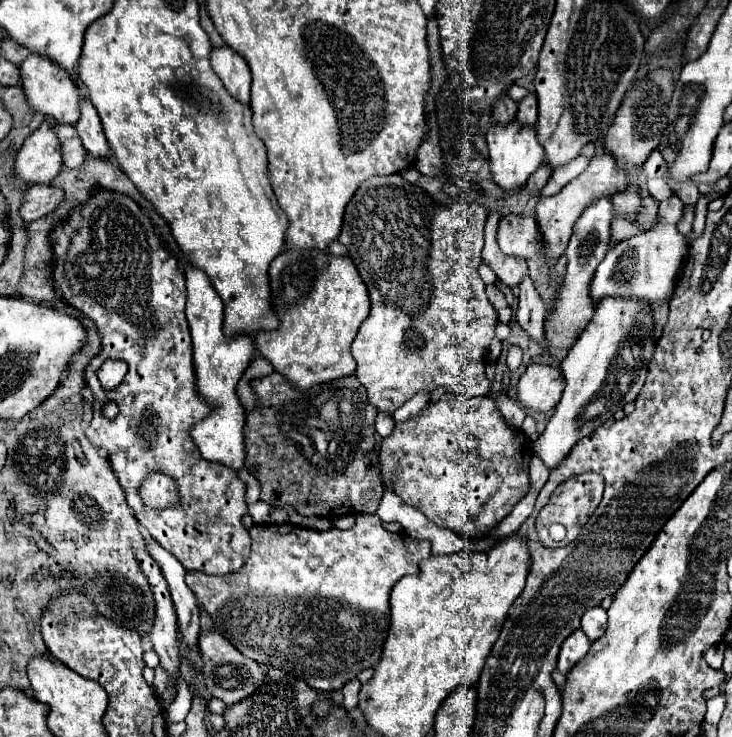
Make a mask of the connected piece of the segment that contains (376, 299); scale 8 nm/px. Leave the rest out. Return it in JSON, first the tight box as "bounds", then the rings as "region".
{"bounds":[339,174,499,414],"region":[[[399,174],[361,182],[349,200],[339,242],[347,246],[371,298],[371,314],[363,320],[353,340],[353,358],[357,360],[355,376],[367,388],[369,400],[377,410],[393,414],[417,392],[433,392],[437,386],[445,386],[447,394],[489,394],[491,382],[485,376],[483,358],[499,320],[485,296],[485,284],[477,272],[481,264],[485,220],[487,208],[479,202],[441,206],[419,184],[407,182]]]}

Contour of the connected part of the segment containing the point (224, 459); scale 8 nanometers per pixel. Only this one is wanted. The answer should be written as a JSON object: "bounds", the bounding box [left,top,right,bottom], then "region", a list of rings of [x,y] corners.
{"bounds":[185,268,253,470],"region":[[[197,268],[185,270],[187,280],[187,322],[191,330],[193,342],[193,370],[195,370],[195,388],[197,396],[207,402],[209,414],[191,426],[191,436],[201,452],[201,458],[207,462],[217,462],[221,466],[229,466],[231,470],[241,470],[245,462],[243,448],[243,424],[245,410],[237,398],[237,384],[243,372],[249,366],[253,342],[247,336],[225,338],[223,336],[223,302],[209,284],[209,278],[201,274]]]}

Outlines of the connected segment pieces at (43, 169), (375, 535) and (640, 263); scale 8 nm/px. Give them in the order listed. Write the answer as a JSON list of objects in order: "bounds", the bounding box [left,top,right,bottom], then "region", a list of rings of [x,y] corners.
[{"bounds":[15,118,63,184],"region":[[[47,118],[17,152],[15,174],[29,184],[49,184],[63,166],[61,144],[53,126],[53,118]]]},{"bounds":[185,514,431,692],"region":[[[357,514],[357,522],[353,528],[349,530],[339,530],[339,528],[331,528],[325,532],[319,530],[311,530],[311,528],[303,528],[303,526],[295,526],[295,524],[255,524],[251,528],[251,556],[247,558],[247,562],[243,564],[243,568],[239,572],[231,572],[225,576],[209,576],[205,572],[195,572],[189,570],[185,574],[187,586],[193,590],[197,602],[209,612],[209,616],[215,622],[215,628],[223,634],[223,638],[227,638],[243,656],[259,662],[259,664],[269,664],[273,668],[281,668],[285,674],[293,674],[301,680],[305,680],[305,684],[317,692],[335,692],[341,690],[349,680],[357,678],[357,674],[365,668],[373,668],[379,660],[381,660],[381,652],[383,652],[383,644],[389,632],[389,624],[391,624],[391,608],[389,608],[389,594],[391,588],[395,586],[395,582],[407,574],[417,574],[419,562],[431,556],[431,542],[429,540],[417,540],[411,538],[405,532],[399,534],[391,534],[381,526],[381,518],[375,514]]]},{"bounds":[589,194,687,304],"region":[[[673,194],[669,200],[659,202],[659,222],[653,230],[643,232],[635,238],[623,240],[617,246],[611,246],[603,262],[597,266],[593,274],[593,284],[589,284],[589,294],[593,300],[601,300],[605,294],[611,296],[629,296],[637,300],[645,300],[649,304],[655,304],[663,298],[671,298],[677,278],[681,274],[687,246],[683,234],[677,230],[677,222],[683,216],[683,202],[677,194]]]}]

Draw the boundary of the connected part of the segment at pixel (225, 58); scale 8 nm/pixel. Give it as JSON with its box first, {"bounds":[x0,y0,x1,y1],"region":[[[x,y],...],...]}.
{"bounds":[211,46,251,104],"region":[[[231,46],[211,48],[211,66],[215,74],[223,80],[227,92],[241,100],[243,104],[249,104],[249,88],[251,88],[251,70]]]}

